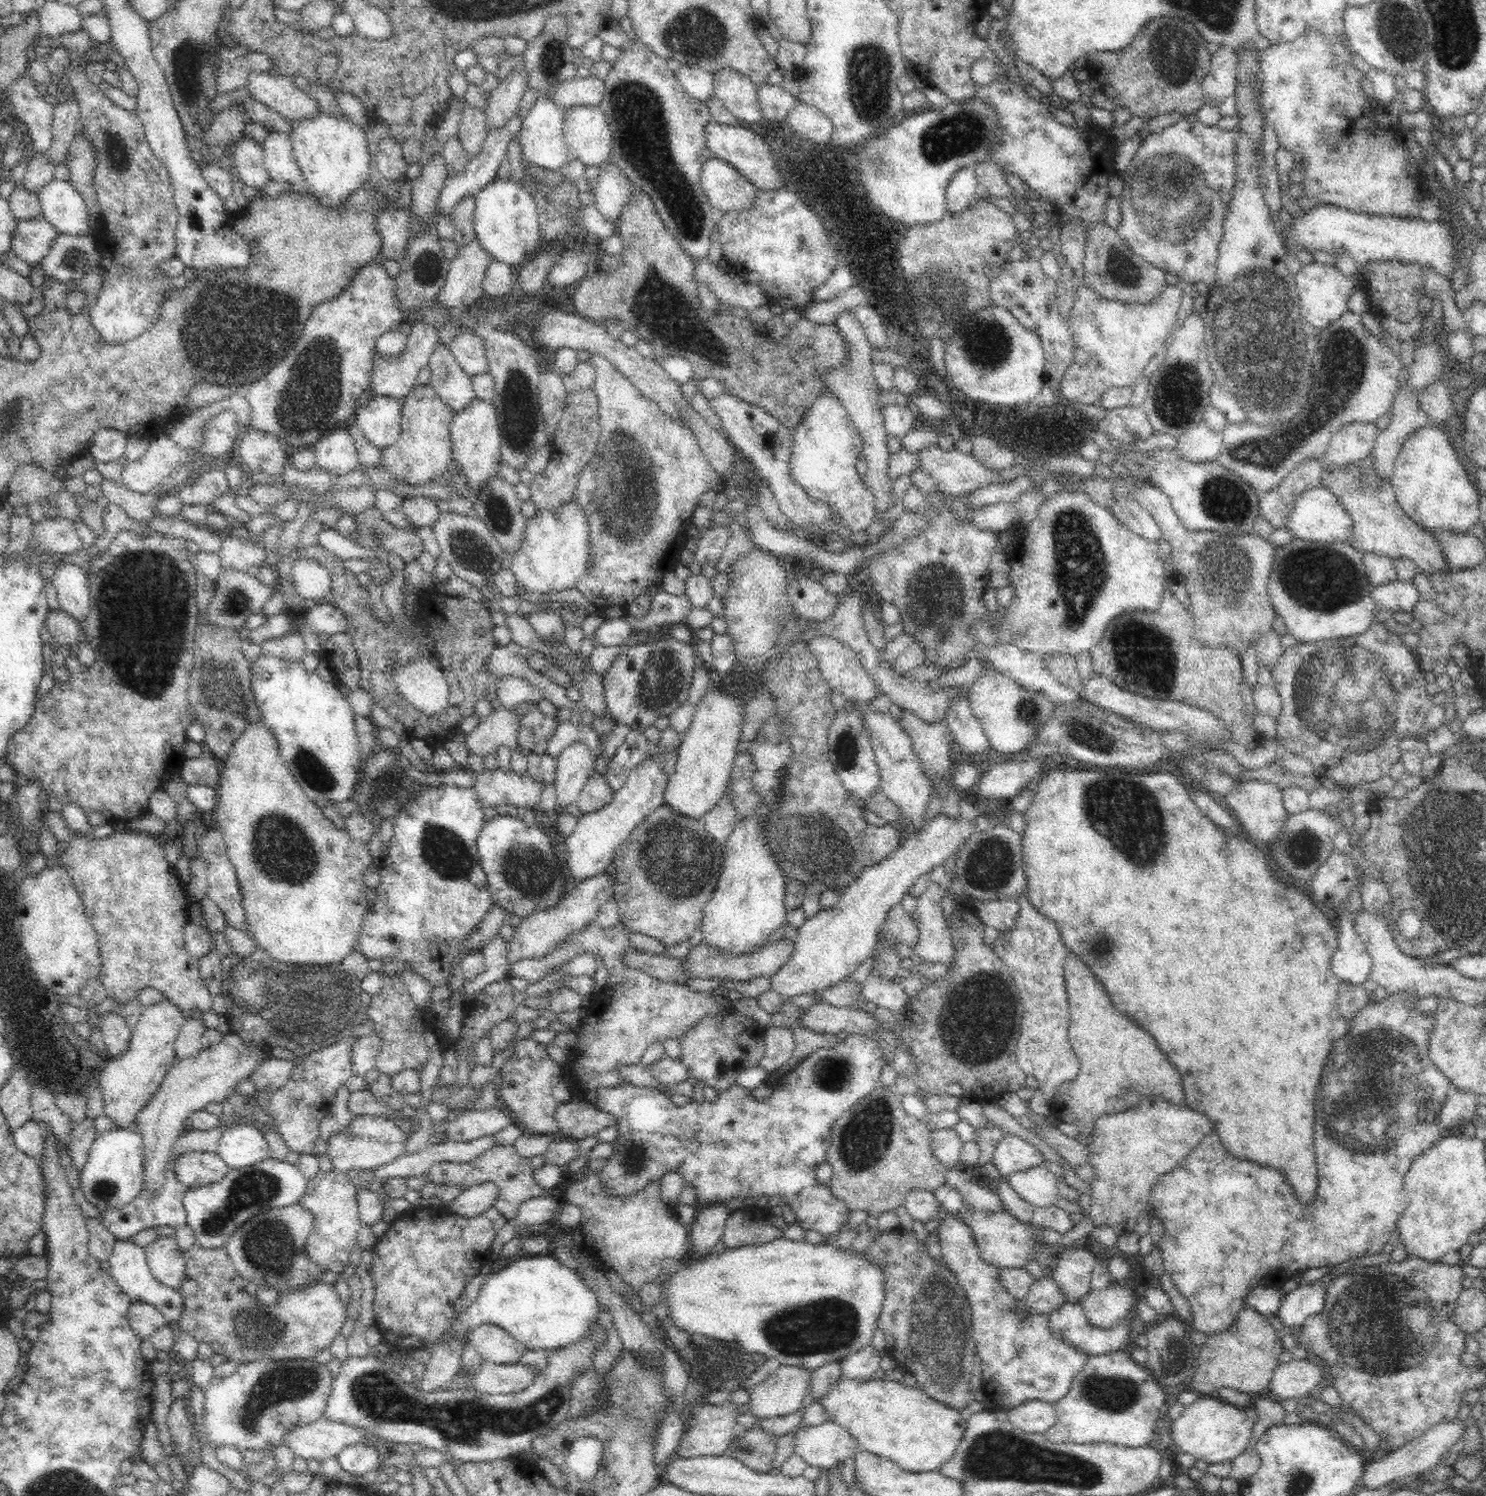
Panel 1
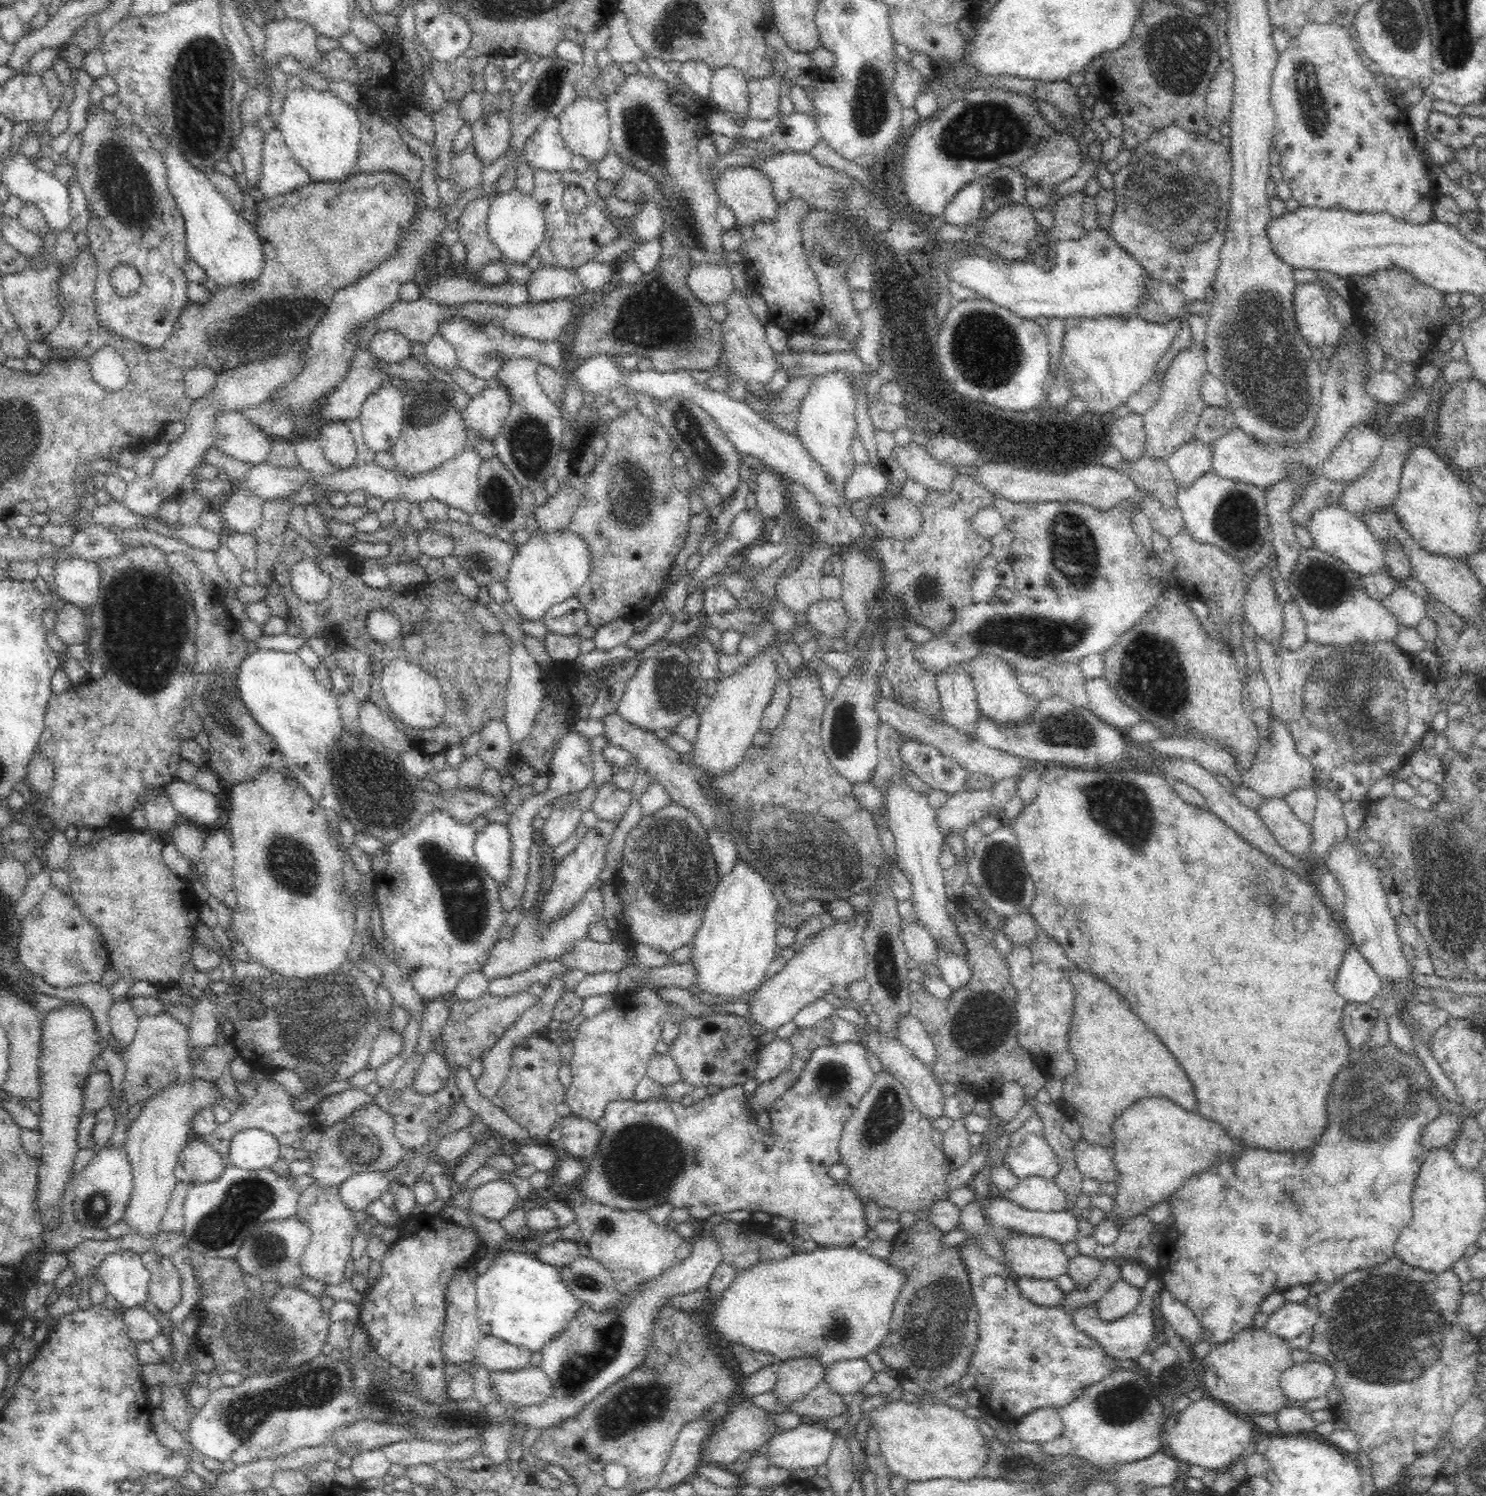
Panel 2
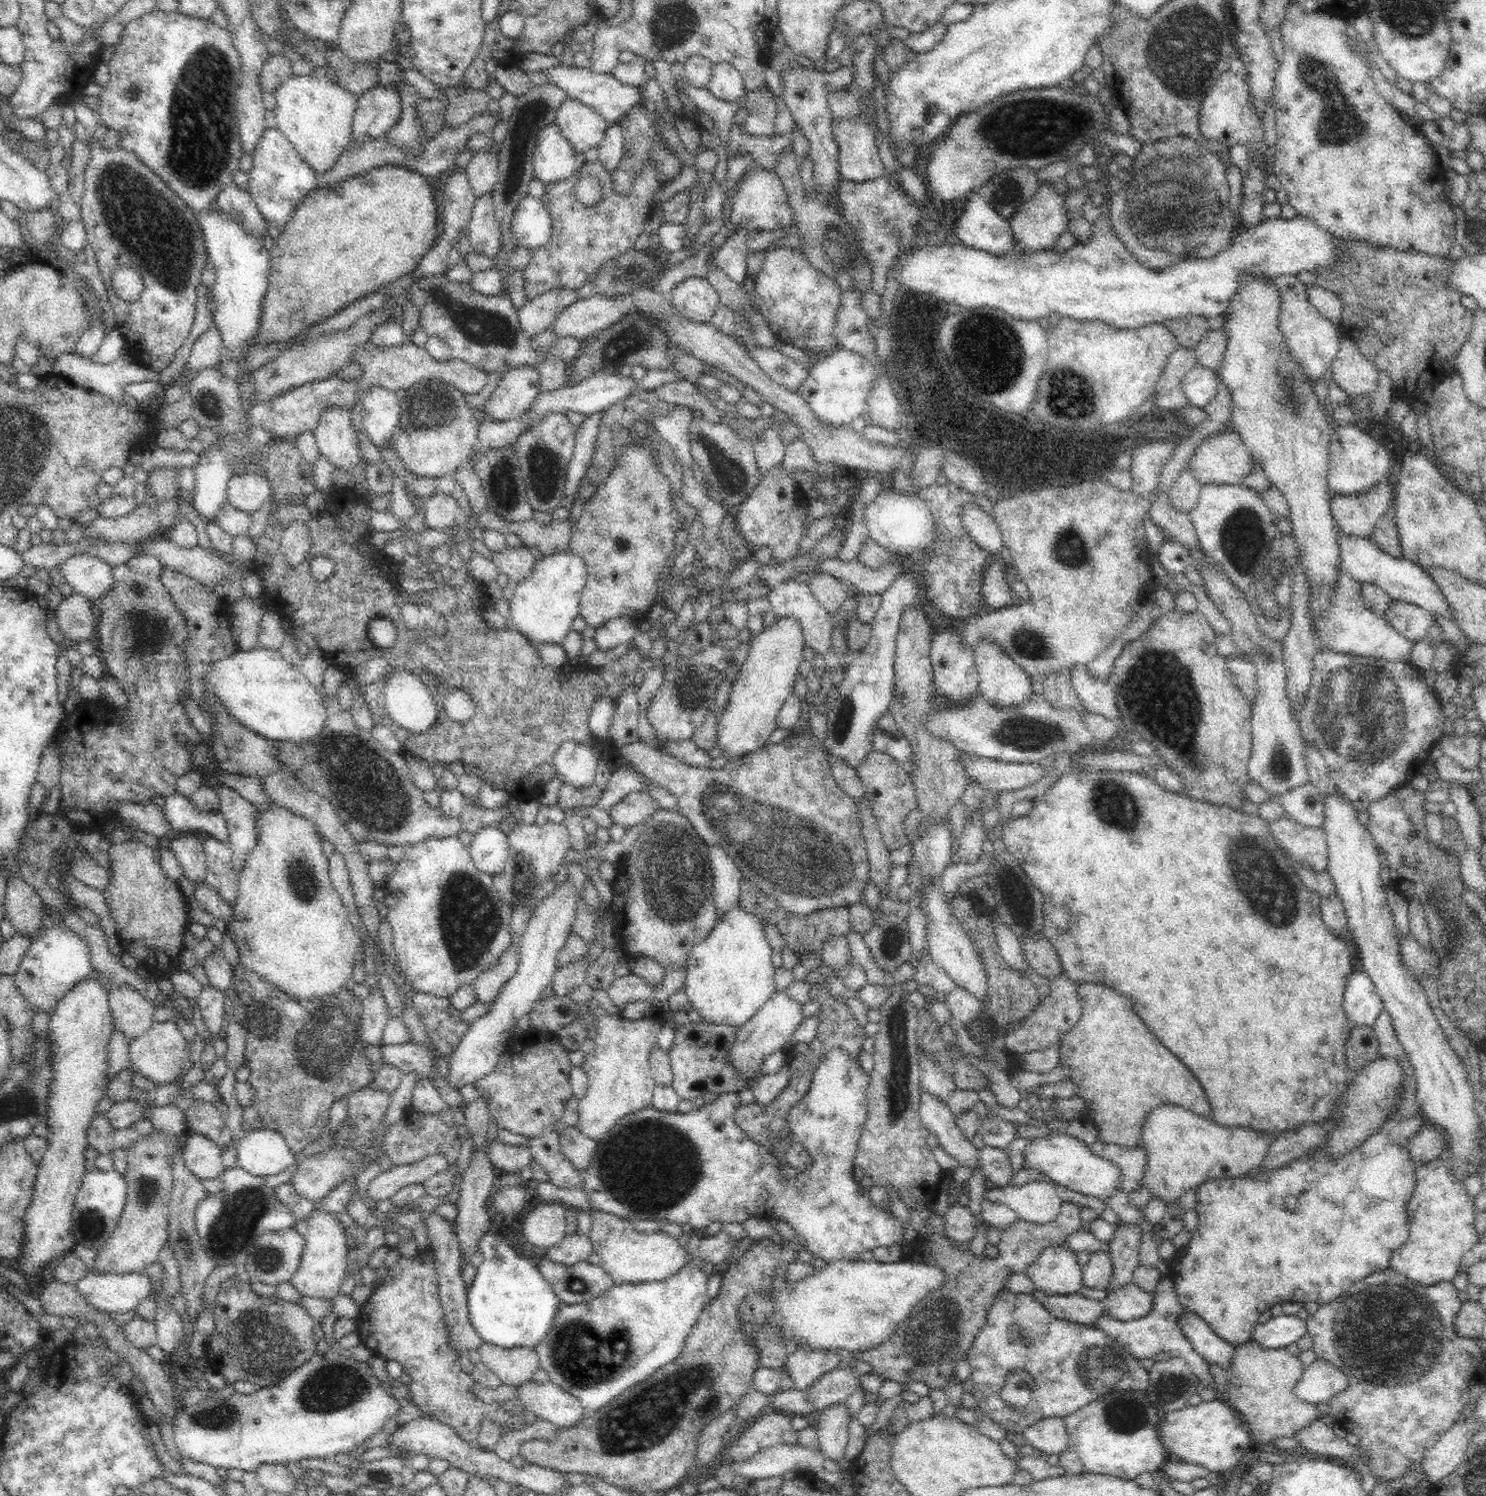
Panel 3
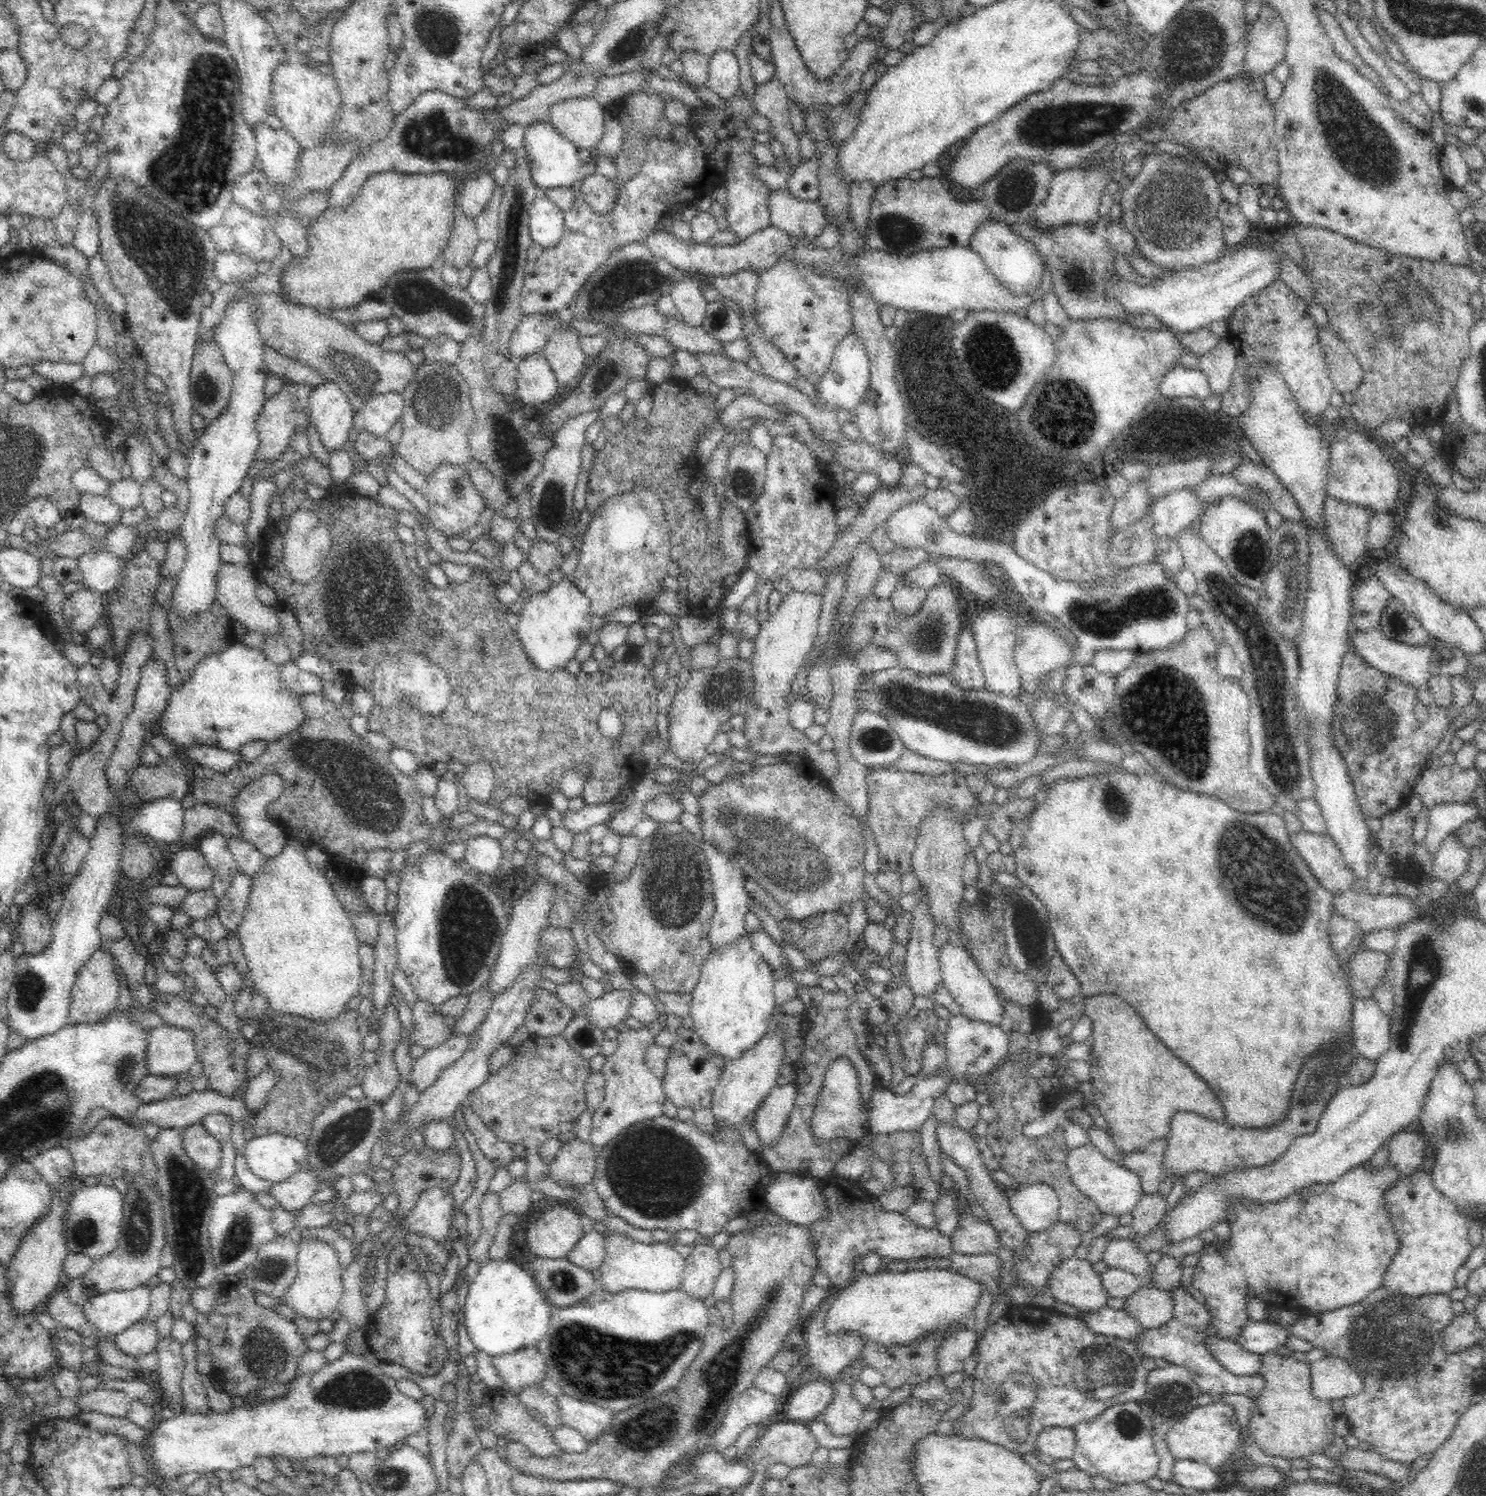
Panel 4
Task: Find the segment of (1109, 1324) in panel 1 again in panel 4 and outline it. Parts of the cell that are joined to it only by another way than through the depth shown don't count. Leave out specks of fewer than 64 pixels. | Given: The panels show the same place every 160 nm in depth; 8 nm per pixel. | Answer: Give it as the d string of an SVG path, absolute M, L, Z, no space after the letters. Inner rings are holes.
M1144 1286L1126 1299L1125 1311L1146 1330L1156 1330L1172 1322L1175 1302L1169 1291Z

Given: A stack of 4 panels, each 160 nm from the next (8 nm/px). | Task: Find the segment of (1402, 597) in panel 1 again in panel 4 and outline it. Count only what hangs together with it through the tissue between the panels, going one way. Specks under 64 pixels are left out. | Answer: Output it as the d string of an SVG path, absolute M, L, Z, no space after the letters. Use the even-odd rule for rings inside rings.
M1396 597L1388 600L1381 616L1379 629L1382 630L1384 638L1408 646L1427 646L1433 642L1417 618L1404 608L1402 601Z

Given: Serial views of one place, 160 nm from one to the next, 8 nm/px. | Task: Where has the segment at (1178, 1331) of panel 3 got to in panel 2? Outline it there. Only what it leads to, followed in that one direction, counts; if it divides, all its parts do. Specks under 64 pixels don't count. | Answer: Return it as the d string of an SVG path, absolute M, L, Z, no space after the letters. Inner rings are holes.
M1151 1276L1146 1286L1141 1289L1141 1301L1136 1310L1123 1318L1106 1321L1100 1318L1097 1303L1084 1305L1075 1310L1072 1315L1074 1325L1082 1332L1088 1333L1092 1339L1110 1355L1120 1360L1130 1359L1136 1362L1148 1348L1148 1344L1155 1340L1156 1321L1161 1315L1158 1312L1160 1293L1164 1290L1163 1279L1159 1276Z

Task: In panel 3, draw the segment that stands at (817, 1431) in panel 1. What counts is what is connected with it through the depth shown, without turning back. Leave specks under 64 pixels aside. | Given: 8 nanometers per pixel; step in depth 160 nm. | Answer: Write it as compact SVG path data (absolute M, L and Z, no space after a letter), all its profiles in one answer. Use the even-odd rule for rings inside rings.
M778 1445L757 1452L744 1461L732 1461L733 1476L758 1480L780 1477L796 1466L808 1466L808 1473L824 1472L825 1457L821 1451L814 1453L802 1445Z

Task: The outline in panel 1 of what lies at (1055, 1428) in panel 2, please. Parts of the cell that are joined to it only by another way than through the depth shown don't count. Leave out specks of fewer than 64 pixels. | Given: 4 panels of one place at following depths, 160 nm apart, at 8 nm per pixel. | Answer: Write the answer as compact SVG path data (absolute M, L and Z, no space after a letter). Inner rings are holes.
M1037 1400L1010 1409L1008 1416L1014 1428L1028 1434L1044 1435L1058 1423L1054 1403Z

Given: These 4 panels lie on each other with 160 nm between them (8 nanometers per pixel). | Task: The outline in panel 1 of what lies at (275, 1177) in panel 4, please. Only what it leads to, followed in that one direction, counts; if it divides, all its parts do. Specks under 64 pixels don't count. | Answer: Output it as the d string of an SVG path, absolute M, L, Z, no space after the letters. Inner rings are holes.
M230 1125L220 1139L217 1153L230 1169L251 1167L269 1158L264 1135L253 1125Z

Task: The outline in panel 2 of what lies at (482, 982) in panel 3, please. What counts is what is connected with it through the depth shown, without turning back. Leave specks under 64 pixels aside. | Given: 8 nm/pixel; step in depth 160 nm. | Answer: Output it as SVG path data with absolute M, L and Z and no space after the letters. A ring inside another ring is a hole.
M592 886L563 919L558 919L555 923L548 923L543 929L536 925L538 911L536 911L536 908L531 908L528 918L518 924L514 936L509 939L501 939L495 944L480 970L481 973L490 982L499 978L524 973L536 960L550 961L559 958L560 954L564 954L576 940L586 939L588 926L603 920L604 907L601 889L597 886Z

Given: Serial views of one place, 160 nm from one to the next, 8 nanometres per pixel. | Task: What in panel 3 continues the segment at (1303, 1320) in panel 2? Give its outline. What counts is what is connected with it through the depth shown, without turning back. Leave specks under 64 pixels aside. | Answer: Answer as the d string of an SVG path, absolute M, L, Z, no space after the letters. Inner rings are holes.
M1282 1316L1271 1318L1264 1324L1258 1324L1249 1340L1258 1343L1268 1350L1285 1349L1288 1344L1294 1344L1306 1334L1306 1324L1296 1316Z

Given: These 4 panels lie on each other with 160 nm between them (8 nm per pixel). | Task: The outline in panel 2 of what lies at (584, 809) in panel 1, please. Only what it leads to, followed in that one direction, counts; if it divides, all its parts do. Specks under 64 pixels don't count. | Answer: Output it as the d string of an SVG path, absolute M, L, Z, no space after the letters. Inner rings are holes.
M611 780L595 792L592 810L599 820L607 820L617 826L631 807L633 800L632 791L616 789Z

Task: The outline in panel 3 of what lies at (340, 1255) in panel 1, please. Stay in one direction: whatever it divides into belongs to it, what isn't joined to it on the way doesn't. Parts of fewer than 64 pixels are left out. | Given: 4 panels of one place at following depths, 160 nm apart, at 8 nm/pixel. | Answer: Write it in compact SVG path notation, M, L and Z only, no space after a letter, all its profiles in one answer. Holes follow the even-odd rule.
M314 1209L308 1220L298 1221L295 1229L304 1239L302 1256L298 1270L289 1280L290 1285L298 1291L300 1298L318 1298L332 1301L338 1293L340 1283L347 1271L348 1245L345 1225L339 1220L339 1215Z

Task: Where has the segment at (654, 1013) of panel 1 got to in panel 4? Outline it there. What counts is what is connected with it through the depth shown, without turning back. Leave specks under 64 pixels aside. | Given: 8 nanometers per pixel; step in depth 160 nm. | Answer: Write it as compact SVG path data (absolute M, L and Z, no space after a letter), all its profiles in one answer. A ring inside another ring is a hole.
M634 1030L619 1032L618 1050L608 1056L601 1071L606 1078L606 1094L600 1108L593 1113L591 1144L595 1149L612 1142L622 1132L646 1120L656 1120L664 1116L666 1099L663 1094L663 1082L645 1066L646 1050L655 1042L650 1031Z

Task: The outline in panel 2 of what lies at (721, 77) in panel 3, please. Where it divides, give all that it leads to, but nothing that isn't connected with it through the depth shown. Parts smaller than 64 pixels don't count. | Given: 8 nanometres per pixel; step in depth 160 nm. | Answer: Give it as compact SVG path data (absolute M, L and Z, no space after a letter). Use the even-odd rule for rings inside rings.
M734 67L717 68L713 71L709 90L714 104L722 107L725 114L747 116L748 88L742 71Z

